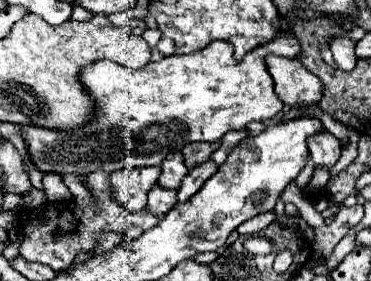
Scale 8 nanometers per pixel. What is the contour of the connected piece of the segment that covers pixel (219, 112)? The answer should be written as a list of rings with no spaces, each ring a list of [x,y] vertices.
[[[215,40],[193,54],[173,54],[163,60],[151,62],[141,70],[129,70],[111,60],[91,64],[81,72],[81,82],[97,102],[97,118],[75,132],[55,132],[47,128],[25,128],[25,142],[37,170],[57,174],[91,174],[103,170],[107,174],[123,168],[161,166],[169,152],[181,150],[189,142],[219,142],[229,130],[243,130],[249,122],[265,122],[283,110],[283,102],[273,92],[273,78],[267,72],[265,56],[261,50],[251,50],[241,62],[233,58],[233,46],[227,40]]]

